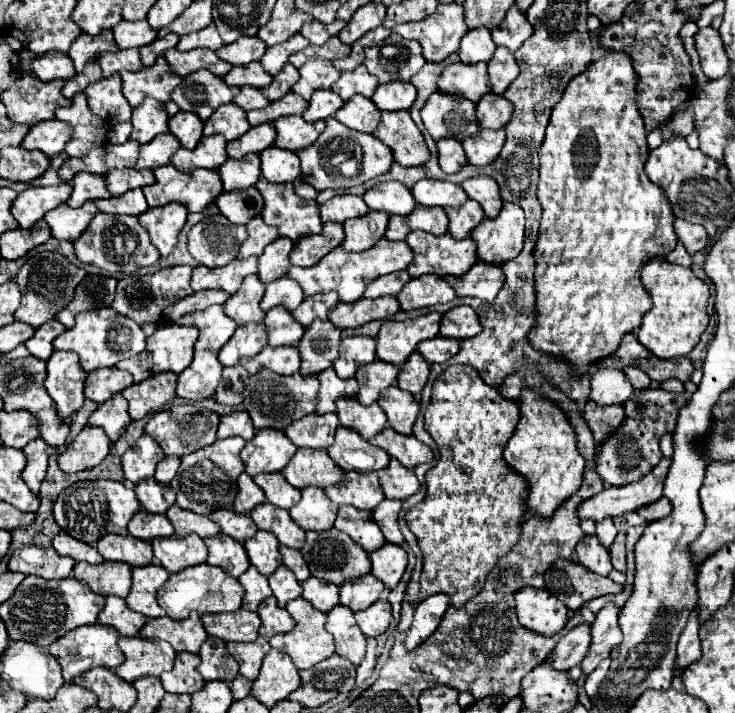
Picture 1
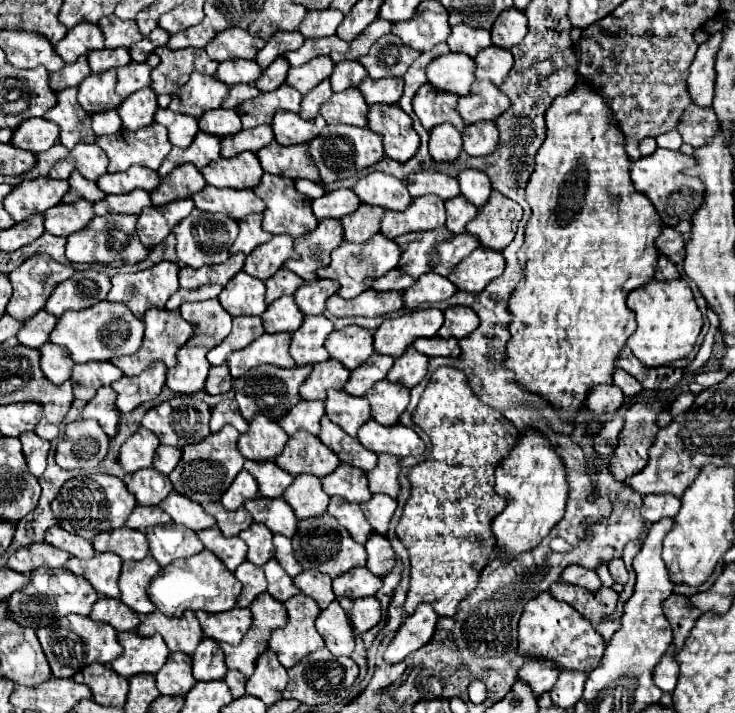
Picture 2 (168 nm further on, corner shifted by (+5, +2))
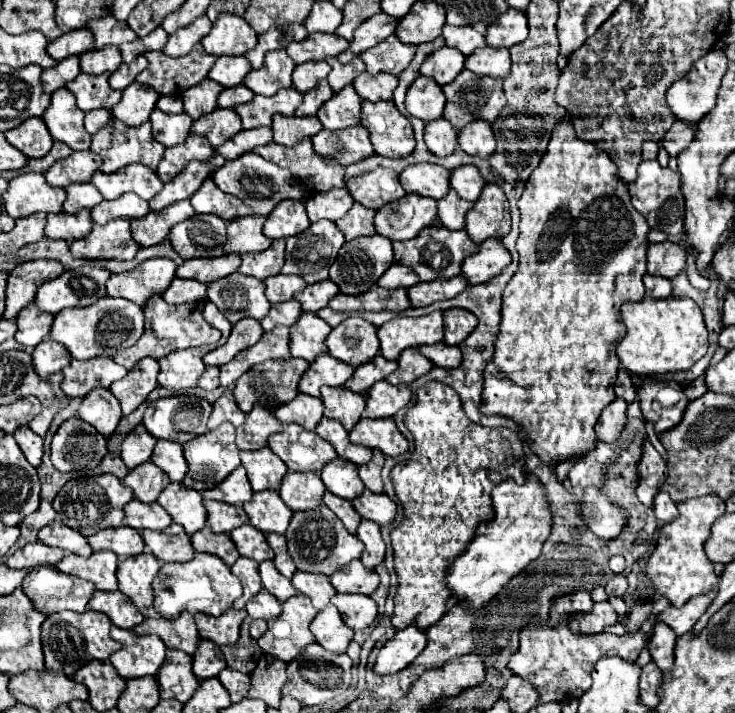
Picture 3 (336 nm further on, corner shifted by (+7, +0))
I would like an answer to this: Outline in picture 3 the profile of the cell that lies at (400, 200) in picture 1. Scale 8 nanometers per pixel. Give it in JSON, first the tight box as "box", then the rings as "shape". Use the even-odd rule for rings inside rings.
{"box":[346,168,406,210],"shape":[[[384,168],[348,178],[346,188],[356,202],[372,210],[380,210],[382,206],[398,202],[402,196],[406,196],[404,188],[400,186],[398,174]]]}

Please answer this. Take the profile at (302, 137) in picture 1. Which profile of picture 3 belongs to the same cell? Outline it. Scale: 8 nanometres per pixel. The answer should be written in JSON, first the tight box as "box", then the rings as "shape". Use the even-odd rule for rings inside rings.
{"box":[272,114,322,146],"shape":[[[278,114],[278,116],[274,116],[274,122],[272,122],[274,142],[282,144],[282,146],[294,146],[294,144],[302,142],[304,138],[316,136],[318,130],[322,130],[322,124],[316,116],[298,118],[298,116]]]}

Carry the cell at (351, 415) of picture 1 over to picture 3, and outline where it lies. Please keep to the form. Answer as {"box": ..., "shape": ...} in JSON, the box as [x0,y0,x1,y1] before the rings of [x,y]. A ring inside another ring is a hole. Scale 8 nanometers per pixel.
{"box":[320,388,366,432],"shape":[[[320,388],[324,402],[324,416],[338,420],[348,432],[362,418],[366,400],[362,394],[350,392],[346,388]]]}

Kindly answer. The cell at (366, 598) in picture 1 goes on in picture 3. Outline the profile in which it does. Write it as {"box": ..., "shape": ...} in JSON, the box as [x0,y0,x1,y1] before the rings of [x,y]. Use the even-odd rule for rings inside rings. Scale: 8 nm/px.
{"box":[330,560,378,596],"shape":[[[354,560],[354,564],[346,564],[348,570],[338,570],[330,578],[332,586],[336,592],[346,592],[346,594],[366,594],[370,596],[378,588],[378,574],[364,568],[360,560]]]}

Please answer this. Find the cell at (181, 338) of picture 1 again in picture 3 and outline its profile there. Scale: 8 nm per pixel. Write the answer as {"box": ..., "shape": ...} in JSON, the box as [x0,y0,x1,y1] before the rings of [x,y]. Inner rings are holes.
{"box":[114,296,220,370],"shape":[[[152,296],[144,306],[144,316],[146,316],[144,336],[132,348],[128,348],[124,352],[118,352],[118,356],[114,358],[126,370],[132,370],[138,364],[138,360],[146,358],[146,356],[150,356],[154,360],[160,360],[174,350],[208,346],[208,344],[216,344],[220,340],[220,332],[216,328],[212,328],[210,324],[206,324],[206,320],[202,318],[202,304],[170,306],[162,300],[162,296]]]}

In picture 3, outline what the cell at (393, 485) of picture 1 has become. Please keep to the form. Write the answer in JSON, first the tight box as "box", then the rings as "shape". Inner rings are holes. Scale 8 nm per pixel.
{"box":[358,450,386,492],"shape":[[[374,450],[372,460],[370,460],[368,464],[362,464],[362,466],[358,468],[362,482],[364,482],[366,488],[372,490],[372,492],[384,492],[384,482],[382,482],[382,476],[380,476],[382,466],[384,466],[384,460],[386,460],[386,456],[384,456],[382,452]]]}

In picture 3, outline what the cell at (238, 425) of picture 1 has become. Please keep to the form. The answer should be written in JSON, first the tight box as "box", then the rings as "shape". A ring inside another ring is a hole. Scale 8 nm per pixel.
{"box":[210,390,246,428],"shape":[[[226,390],[216,402],[214,402],[214,410],[210,416],[210,426],[216,428],[222,422],[232,422],[236,428],[240,428],[244,424],[246,416],[240,412],[240,408],[236,408],[236,400],[232,396],[230,390]]]}

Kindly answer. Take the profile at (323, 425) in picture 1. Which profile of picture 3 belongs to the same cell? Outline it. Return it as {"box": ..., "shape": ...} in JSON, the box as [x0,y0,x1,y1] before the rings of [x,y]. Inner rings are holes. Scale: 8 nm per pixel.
{"box":[276,394,322,430],"shape":[[[300,394],[290,404],[282,404],[282,408],[276,408],[276,418],[286,424],[298,424],[302,428],[314,430],[316,424],[322,420],[322,400],[314,396]]]}

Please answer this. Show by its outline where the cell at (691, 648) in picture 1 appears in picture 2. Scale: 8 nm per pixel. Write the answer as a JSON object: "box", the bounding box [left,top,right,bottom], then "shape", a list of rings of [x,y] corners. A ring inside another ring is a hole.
{"box":[654,646,678,692],"shape":[[[670,646],[664,654],[664,658],[656,664],[654,668],[654,684],[662,690],[662,692],[674,692],[676,680],[678,680],[678,662],[674,658],[674,646]]]}

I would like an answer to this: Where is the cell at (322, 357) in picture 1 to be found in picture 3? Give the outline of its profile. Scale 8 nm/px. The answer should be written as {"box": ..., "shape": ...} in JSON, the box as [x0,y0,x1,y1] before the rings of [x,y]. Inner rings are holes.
{"box":[290,312,330,362],"shape":[[[304,312],[298,322],[290,328],[290,352],[292,356],[304,358],[306,362],[314,362],[316,356],[326,352],[324,340],[330,334],[330,326],[318,318],[316,314]]]}

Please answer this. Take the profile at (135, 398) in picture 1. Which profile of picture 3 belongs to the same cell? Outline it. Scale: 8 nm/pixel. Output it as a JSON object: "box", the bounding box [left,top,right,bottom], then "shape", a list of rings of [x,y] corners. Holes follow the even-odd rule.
{"box":[110,358,158,416],"shape":[[[142,358],[130,372],[126,378],[114,382],[110,386],[110,392],[120,400],[122,404],[122,414],[128,416],[130,412],[134,412],[144,400],[146,396],[158,386],[158,362],[150,360],[150,358]]]}

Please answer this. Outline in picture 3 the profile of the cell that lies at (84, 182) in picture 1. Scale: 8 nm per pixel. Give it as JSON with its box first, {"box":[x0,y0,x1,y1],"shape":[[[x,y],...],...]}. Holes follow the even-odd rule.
{"box":[64,184,102,214],"shape":[[[70,184],[64,188],[66,190],[66,202],[64,202],[64,212],[74,214],[82,208],[94,208],[96,204],[102,202],[102,194],[92,186],[92,184]]]}

